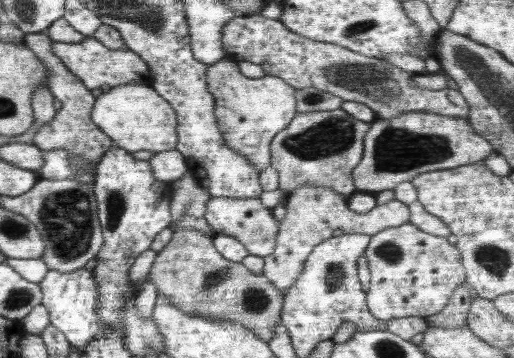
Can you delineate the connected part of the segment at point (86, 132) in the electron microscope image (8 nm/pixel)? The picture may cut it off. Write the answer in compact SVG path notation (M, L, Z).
M46 31L27 33L24 37L26 47L34 51L36 57L44 63L48 69L48 87L52 95L62 103L60 110L50 122L43 124L34 135L32 143L39 147L42 152L64 148L73 155L71 167L83 169L89 163L98 163L113 146L112 140L92 120L91 111L96 98L83 83L74 75L60 58L56 57L52 50L52 40Z

